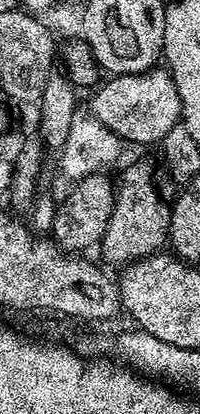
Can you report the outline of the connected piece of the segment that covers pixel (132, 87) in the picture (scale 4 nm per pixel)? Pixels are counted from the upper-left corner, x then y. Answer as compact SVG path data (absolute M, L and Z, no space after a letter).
M152 69L139 75L111 75L94 88L95 96L89 104L89 111L97 121L105 125L122 139L124 144L155 143L162 144L169 129L180 126L183 106L173 77L166 69Z

